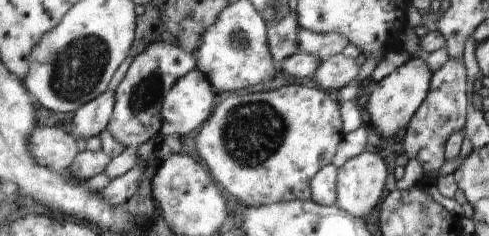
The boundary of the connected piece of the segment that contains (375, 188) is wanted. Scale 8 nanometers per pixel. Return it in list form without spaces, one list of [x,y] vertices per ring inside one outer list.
[[[365,150],[338,170],[335,205],[341,210],[362,218],[381,202],[387,168],[379,156]]]

